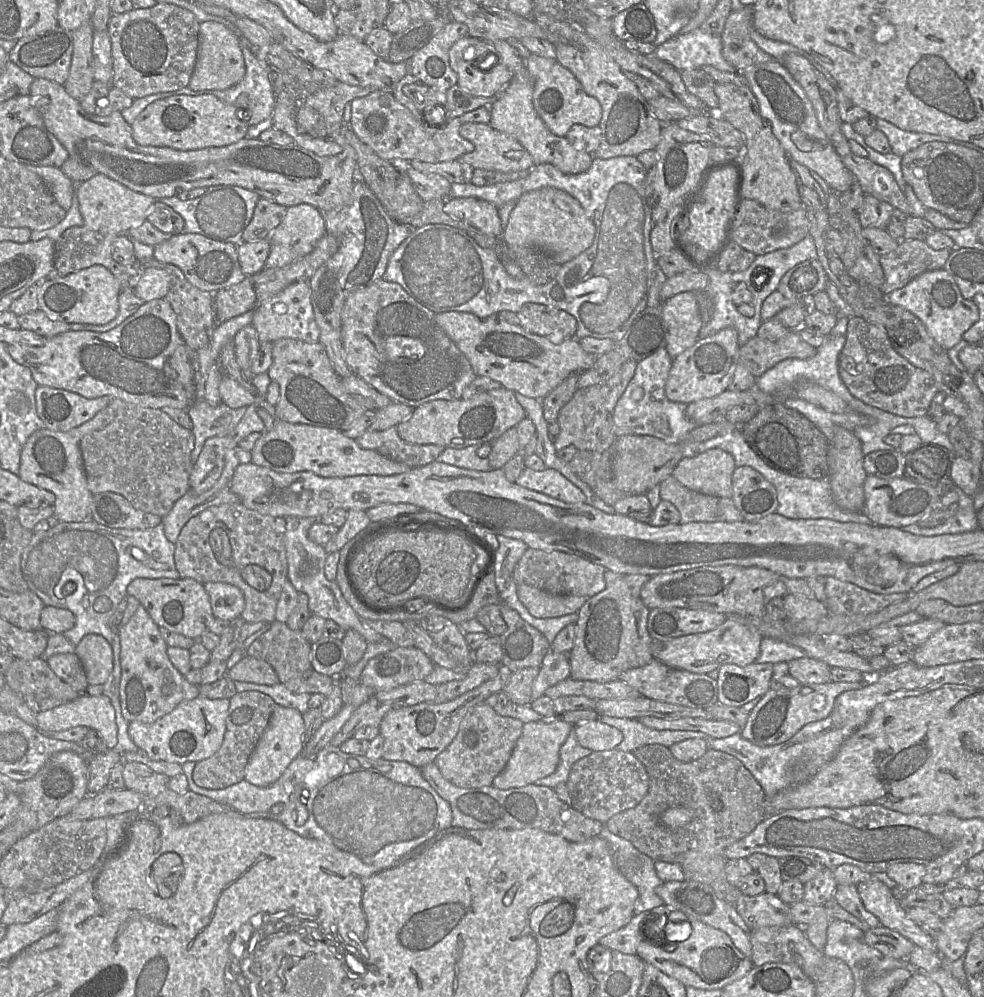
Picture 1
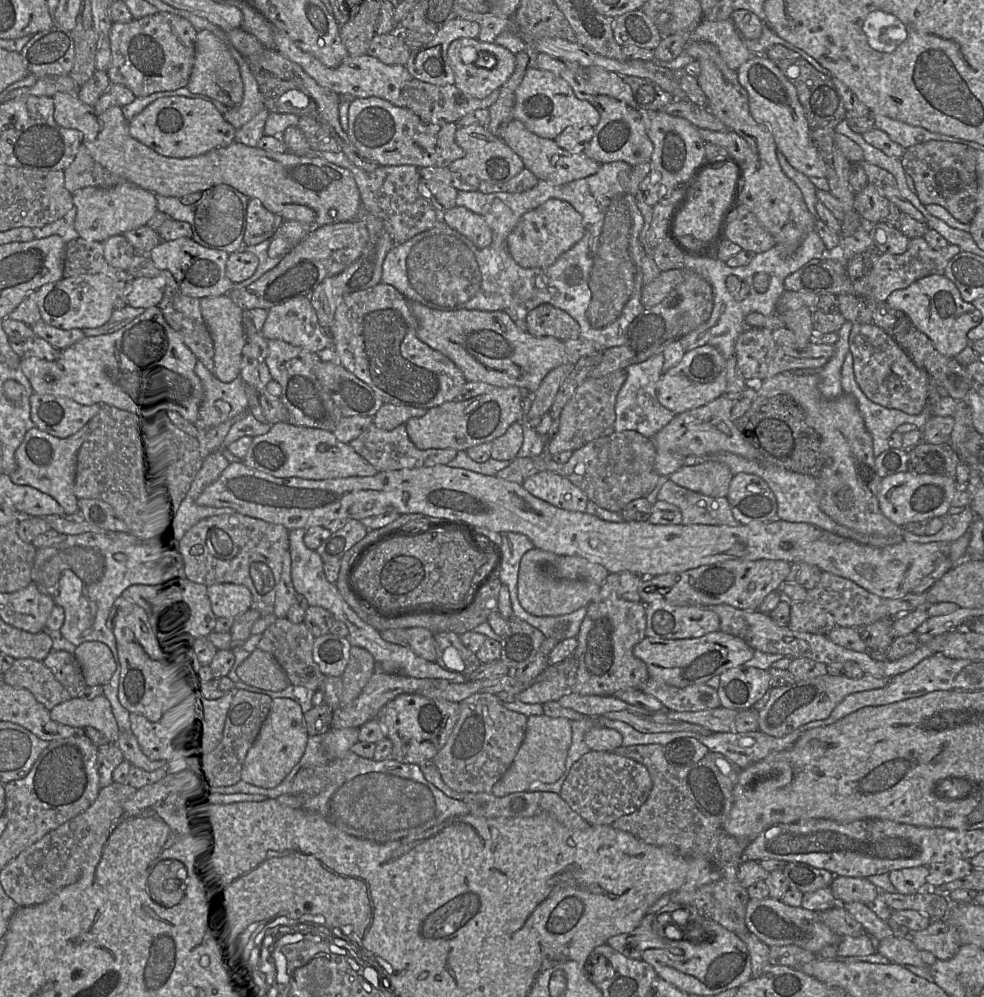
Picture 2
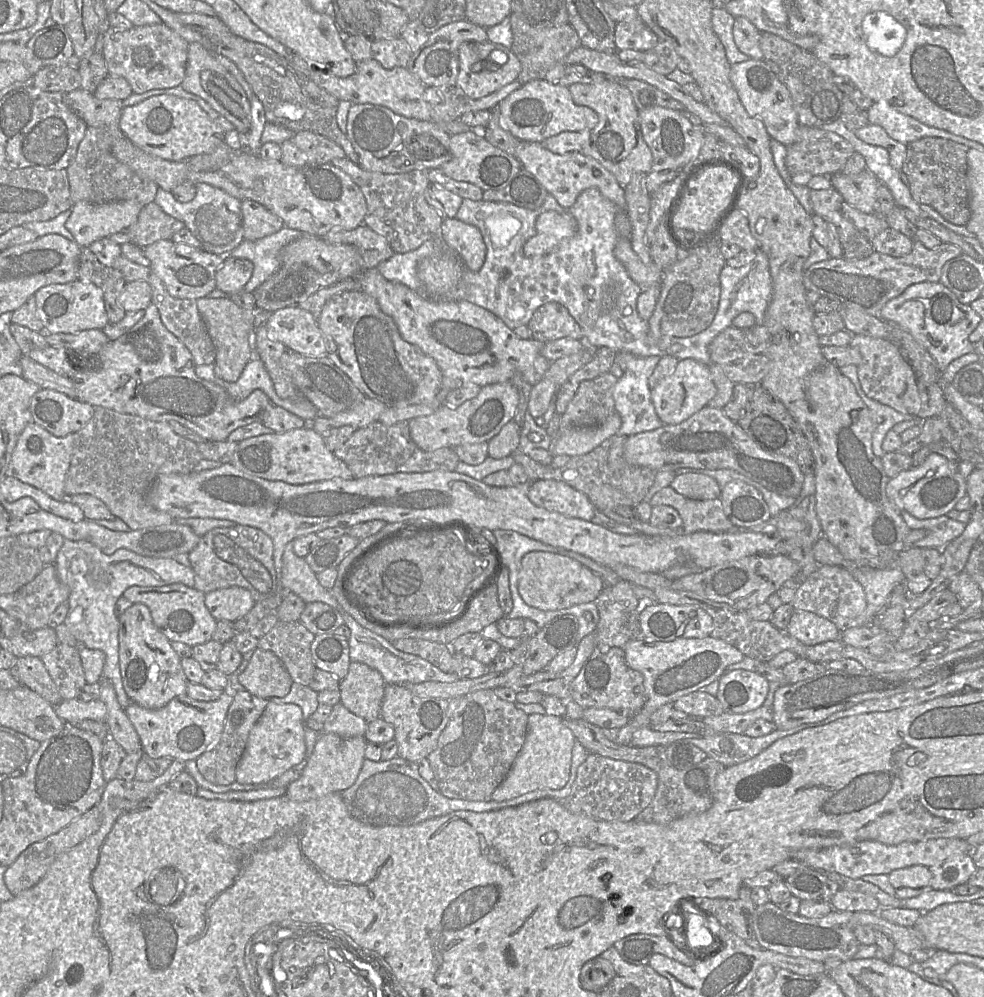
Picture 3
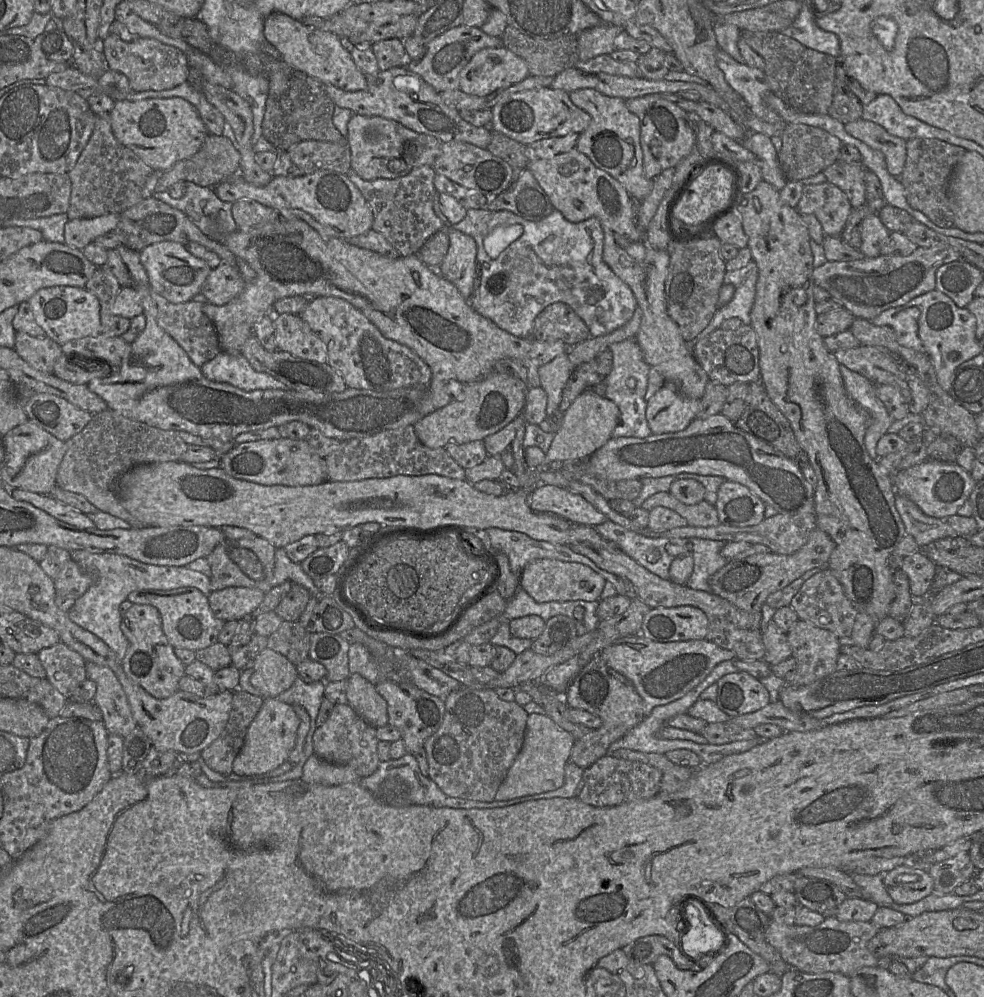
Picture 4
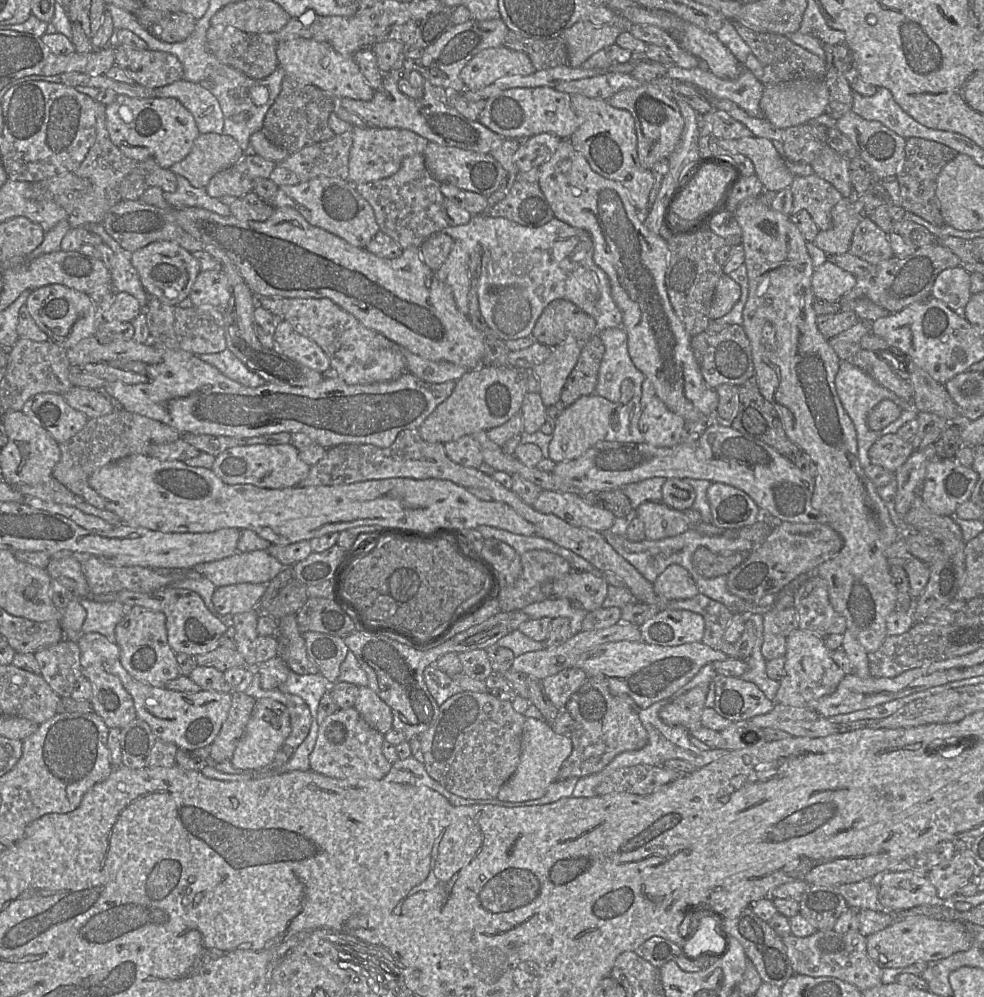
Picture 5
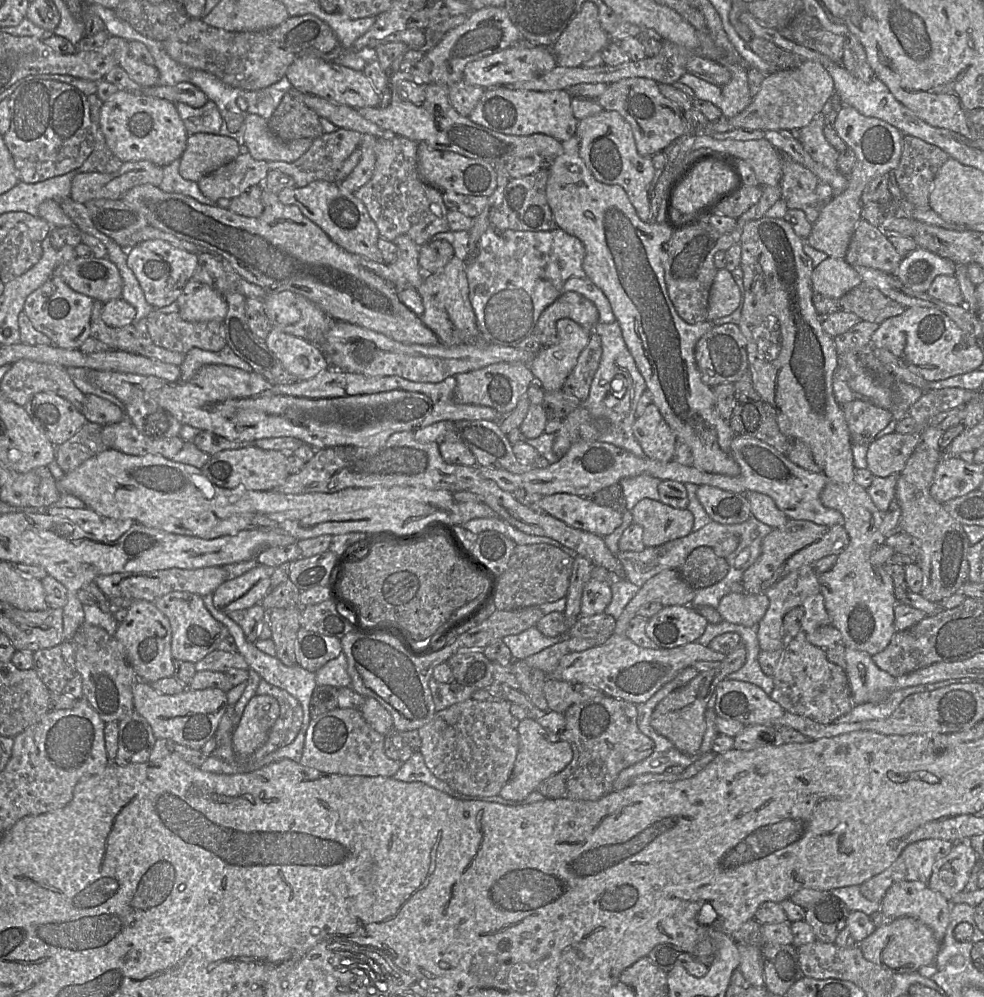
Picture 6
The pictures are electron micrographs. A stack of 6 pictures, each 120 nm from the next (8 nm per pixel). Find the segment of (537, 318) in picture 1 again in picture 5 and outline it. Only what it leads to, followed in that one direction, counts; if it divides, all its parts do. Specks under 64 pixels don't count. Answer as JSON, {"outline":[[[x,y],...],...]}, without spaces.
{"outline":[[[566,299],[550,302],[532,330],[534,339],[551,348],[567,339],[586,342],[596,334],[596,321]]]}

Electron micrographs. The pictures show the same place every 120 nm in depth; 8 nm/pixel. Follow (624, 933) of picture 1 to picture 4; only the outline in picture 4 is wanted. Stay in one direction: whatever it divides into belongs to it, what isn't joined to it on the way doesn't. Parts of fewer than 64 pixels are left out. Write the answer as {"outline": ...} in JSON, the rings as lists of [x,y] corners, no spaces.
{"outline":[[[648,935],[638,938],[625,945],[621,950],[628,959],[640,964],[653,964],[655,960],[666,955],[672,959],[675,965],[683,970],[700,971],[707,960],[694,963],[687,960],[680,952],[679,947],[667,938],[660,935]]]}

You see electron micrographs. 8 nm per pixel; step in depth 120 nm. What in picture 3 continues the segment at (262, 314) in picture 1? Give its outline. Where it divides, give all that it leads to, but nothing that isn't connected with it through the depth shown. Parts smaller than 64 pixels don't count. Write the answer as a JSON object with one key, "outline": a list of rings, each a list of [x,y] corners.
{"outline":[[[297,305],[272,312],[265,326],[267,327],[269,336],[273,340],[284,344],[288,350],[307,357],[323,357],[327,355],[326,342],[318,327],[316,316]]]}

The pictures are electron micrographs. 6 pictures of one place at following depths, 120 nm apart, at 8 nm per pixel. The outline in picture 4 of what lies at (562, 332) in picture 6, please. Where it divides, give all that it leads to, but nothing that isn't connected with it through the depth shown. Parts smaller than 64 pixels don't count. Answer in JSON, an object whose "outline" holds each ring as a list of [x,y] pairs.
{"outline":[[[567,352],[558,355],[549,363],[539,366],[540,386],[547,394],[547,415],[559,408],[562,391],[574,368]]]}

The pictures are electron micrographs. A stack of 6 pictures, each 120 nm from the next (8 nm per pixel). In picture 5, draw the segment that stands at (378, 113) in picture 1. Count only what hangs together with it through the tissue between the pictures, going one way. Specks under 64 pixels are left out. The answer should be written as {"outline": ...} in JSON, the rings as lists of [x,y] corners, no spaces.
{"outline":[[[371,125],[353,127],[353,144],[350,150],[348,181],[353,184],[368,183],[395,174],[403,160],[423,154],[428,140],[412,131],[400,128],[378,128]]]}

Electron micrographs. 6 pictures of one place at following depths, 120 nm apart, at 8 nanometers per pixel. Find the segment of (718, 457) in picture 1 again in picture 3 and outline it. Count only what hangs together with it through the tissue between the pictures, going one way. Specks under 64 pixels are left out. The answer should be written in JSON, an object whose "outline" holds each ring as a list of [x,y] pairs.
{"outline":[[[701,471],[677,475],[670,486],[677,493],[694,500],[720,498],[722,491],[714,478],[701,473]]]}

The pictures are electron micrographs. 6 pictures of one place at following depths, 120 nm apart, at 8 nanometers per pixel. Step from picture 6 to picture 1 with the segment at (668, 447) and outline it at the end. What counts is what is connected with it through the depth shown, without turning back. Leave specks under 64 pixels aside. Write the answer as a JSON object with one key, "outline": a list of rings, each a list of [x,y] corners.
{"outline":[[[733,328],[699,339],[692,347],[673,359],[666,384],[665,395],[673,402],[690,404],[720,395],[730,384],[738,358],[738,334]]]}

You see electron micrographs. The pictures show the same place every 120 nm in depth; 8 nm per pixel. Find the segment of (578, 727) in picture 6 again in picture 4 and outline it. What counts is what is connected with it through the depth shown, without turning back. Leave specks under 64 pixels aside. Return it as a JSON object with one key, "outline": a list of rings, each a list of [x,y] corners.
{"outline":[[[600,654],[583,665],[562,697],[569,708],[588,711],[602,720],[601,727],[591,729],[588,734],[575,740],[571,749],[569,761],[582,769],[606,755],[613,742],[623,737],[644,719],[643,700],[634,686],[623,675],[610,669]]]}

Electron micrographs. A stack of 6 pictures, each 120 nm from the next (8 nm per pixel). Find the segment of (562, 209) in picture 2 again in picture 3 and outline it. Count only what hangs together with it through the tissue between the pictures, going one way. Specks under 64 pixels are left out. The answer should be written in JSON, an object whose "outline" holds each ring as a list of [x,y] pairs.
{"outline":[[[543,211],[536,219],[536,234],[523,246],[526,257],[544,255],[577,231],[577,221],[569,211]]]}

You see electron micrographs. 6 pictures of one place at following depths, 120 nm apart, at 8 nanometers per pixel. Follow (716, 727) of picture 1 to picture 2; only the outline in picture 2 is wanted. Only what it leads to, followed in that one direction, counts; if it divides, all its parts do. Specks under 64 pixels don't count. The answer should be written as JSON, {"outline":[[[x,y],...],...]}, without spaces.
{"outline":[[[628,711],[609,712],[605,714],[604,717],[625,722],[642,733],[665,733],[676,731],[693,731],[701,735],[709,735],[712,733],[701,725],[684,721],[657,723]]]}

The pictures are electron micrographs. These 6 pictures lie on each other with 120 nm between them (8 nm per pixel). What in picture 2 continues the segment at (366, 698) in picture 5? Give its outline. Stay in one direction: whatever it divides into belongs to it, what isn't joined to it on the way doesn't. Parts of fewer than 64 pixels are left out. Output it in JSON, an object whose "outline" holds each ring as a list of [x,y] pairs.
{"outline":[[[351,646],[348,664],[342,674],[341,706],[351,704],[375,672],[375,660],[364,648]]]}

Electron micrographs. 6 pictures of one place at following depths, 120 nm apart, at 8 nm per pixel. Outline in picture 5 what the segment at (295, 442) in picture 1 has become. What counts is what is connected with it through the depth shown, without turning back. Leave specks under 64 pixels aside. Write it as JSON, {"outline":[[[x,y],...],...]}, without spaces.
{"outline":[[[254,444],[229,448],[215,457],[211,470],[229,485],[251,484],[260,488],[295,487],[303,481],[311,466],[299,458],[299,450],[289,444]]]}

